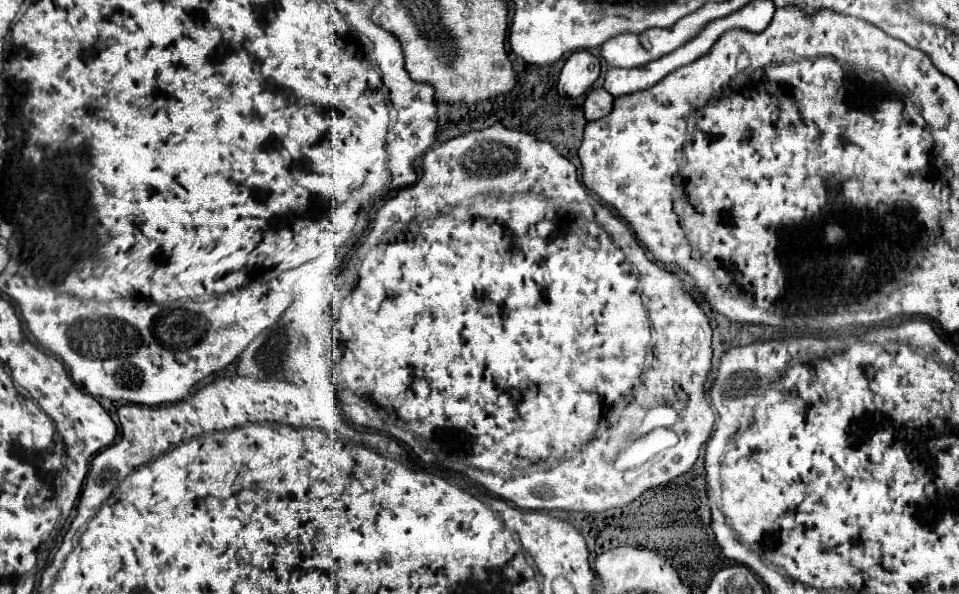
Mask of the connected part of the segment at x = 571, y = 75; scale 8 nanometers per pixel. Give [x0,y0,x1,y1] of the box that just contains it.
[558,51,600,97]

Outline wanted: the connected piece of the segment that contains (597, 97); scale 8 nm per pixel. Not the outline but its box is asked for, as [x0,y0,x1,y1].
[584,89,614,121]

